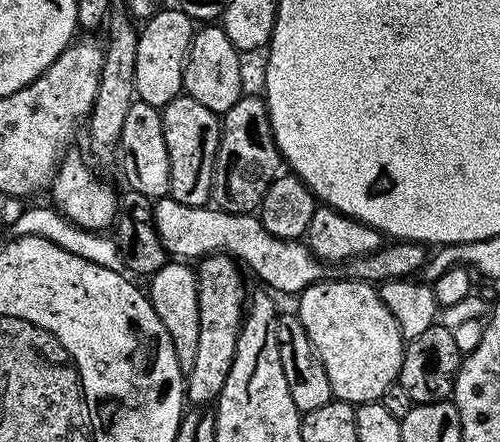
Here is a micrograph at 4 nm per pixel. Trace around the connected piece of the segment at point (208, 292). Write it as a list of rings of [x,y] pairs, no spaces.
[[[228,254],[204,257],[195,271],[199,300],[199,351],[195,353],[195,366],[191,366],[187,373],[185,395],[190,405],[209,406],[223,390],[227,374],[231,374],[231,362],[237,353],[237,339],[243,323],[241,303],[245,300],[245,288],[241,285],[242,269],[238,261]]]

